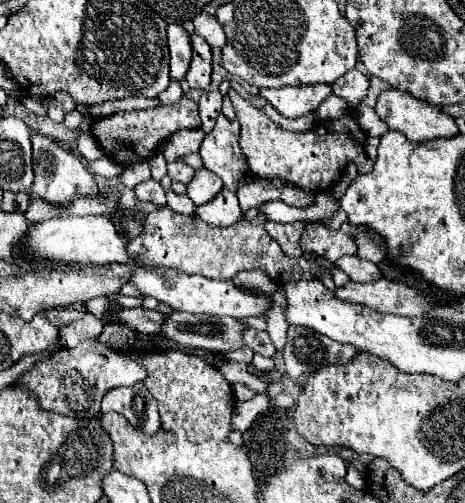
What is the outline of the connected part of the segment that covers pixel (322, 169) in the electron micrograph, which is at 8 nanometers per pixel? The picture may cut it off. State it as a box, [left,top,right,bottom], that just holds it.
[229,89,367,193]

